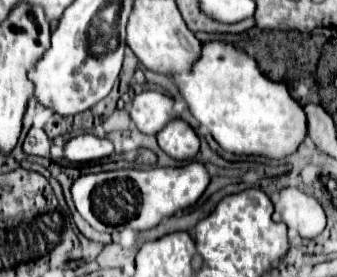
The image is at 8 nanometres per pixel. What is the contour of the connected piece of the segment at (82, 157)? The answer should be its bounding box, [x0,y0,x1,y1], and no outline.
[64,134,112,164]

